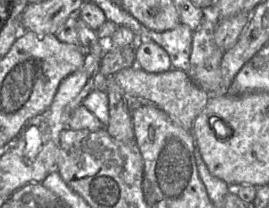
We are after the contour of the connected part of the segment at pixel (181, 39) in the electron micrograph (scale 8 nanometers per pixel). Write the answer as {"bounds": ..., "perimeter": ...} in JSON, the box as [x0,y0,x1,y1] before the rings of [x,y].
{"bounds":[138,24,193,73],"perimeter":[[[179,24],[168,31],[156,32],[142,26],[138,41],[153,41],[169,55],[171,67],[188,73],[192,51],[193,31],[188,25]]]}

